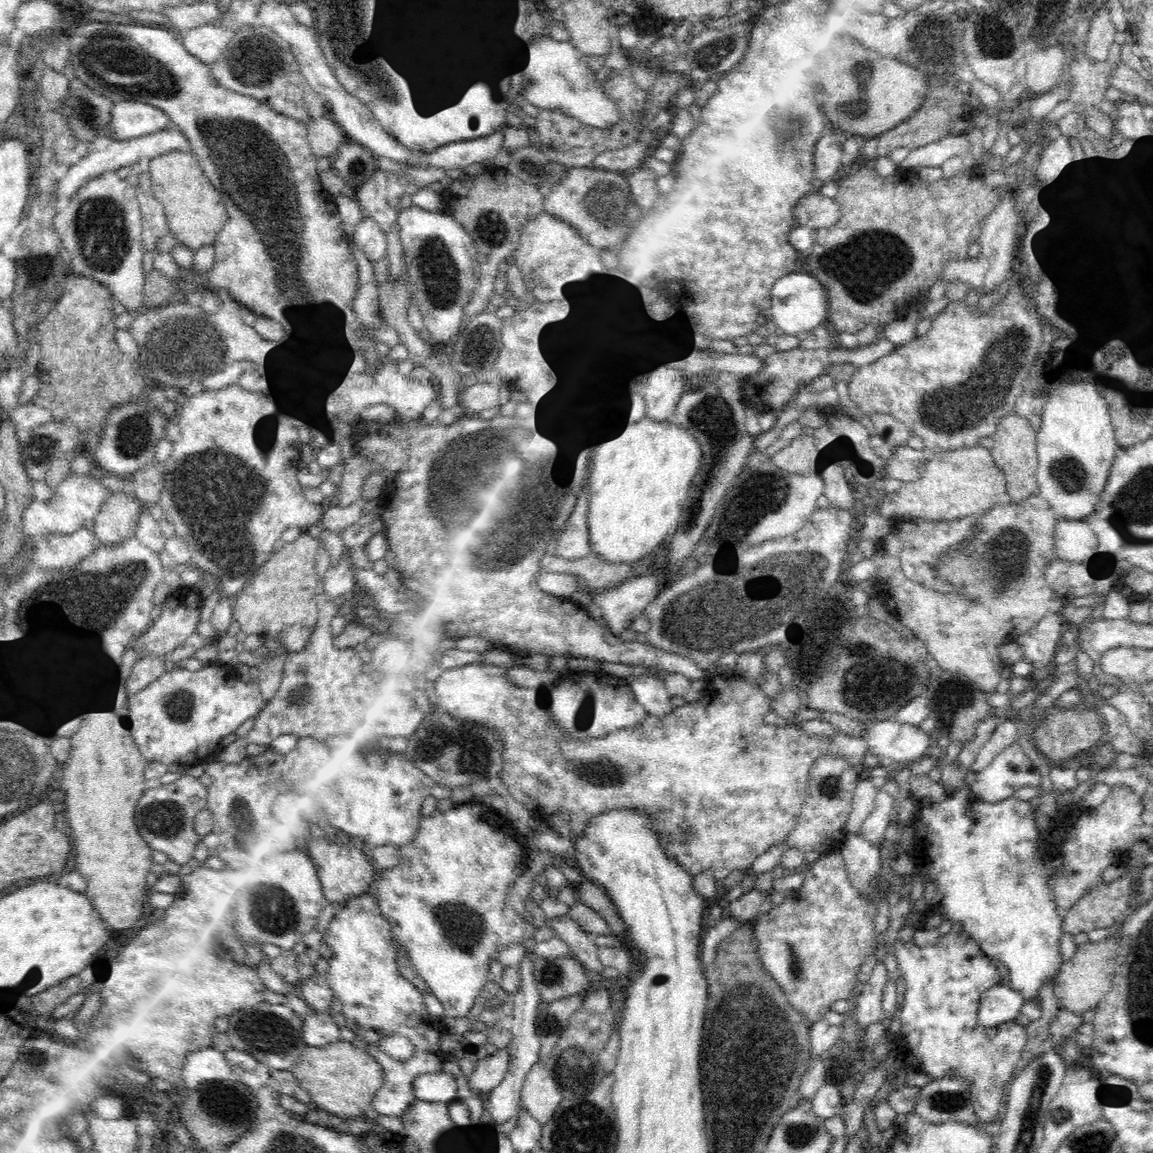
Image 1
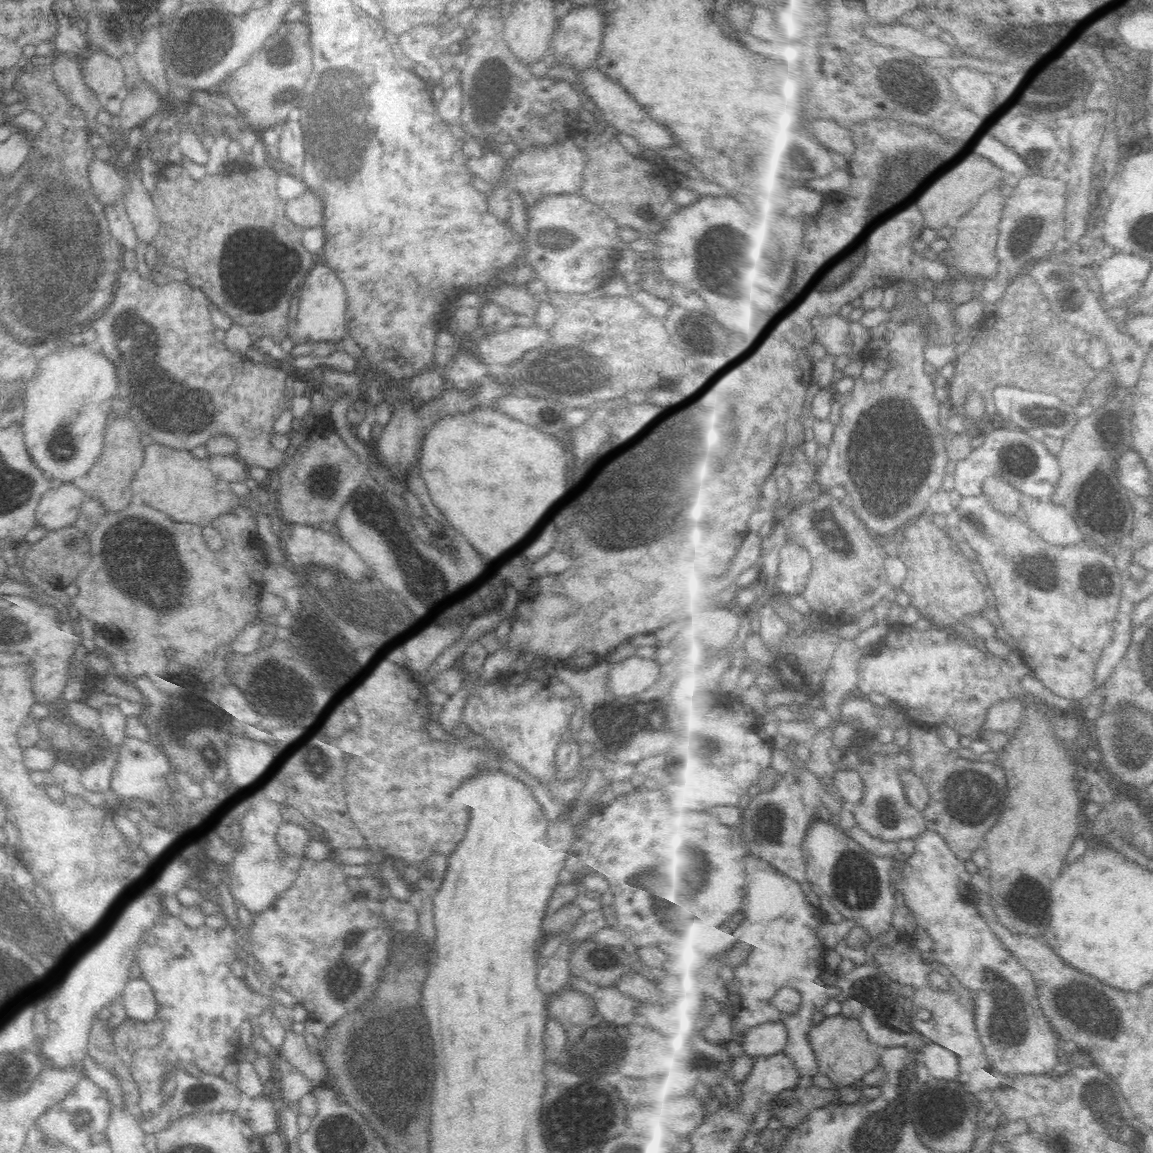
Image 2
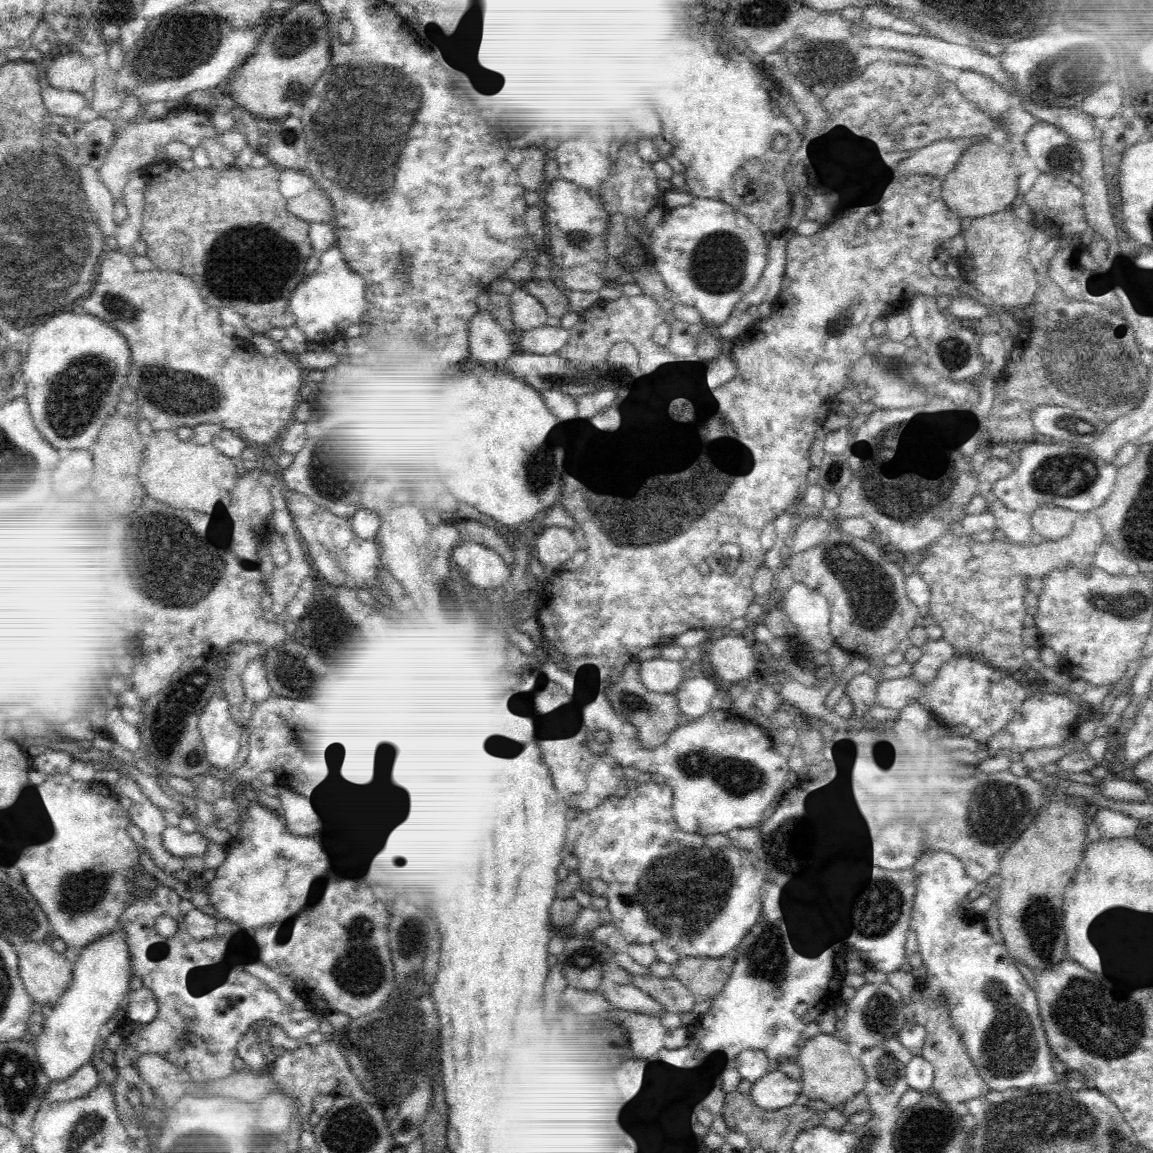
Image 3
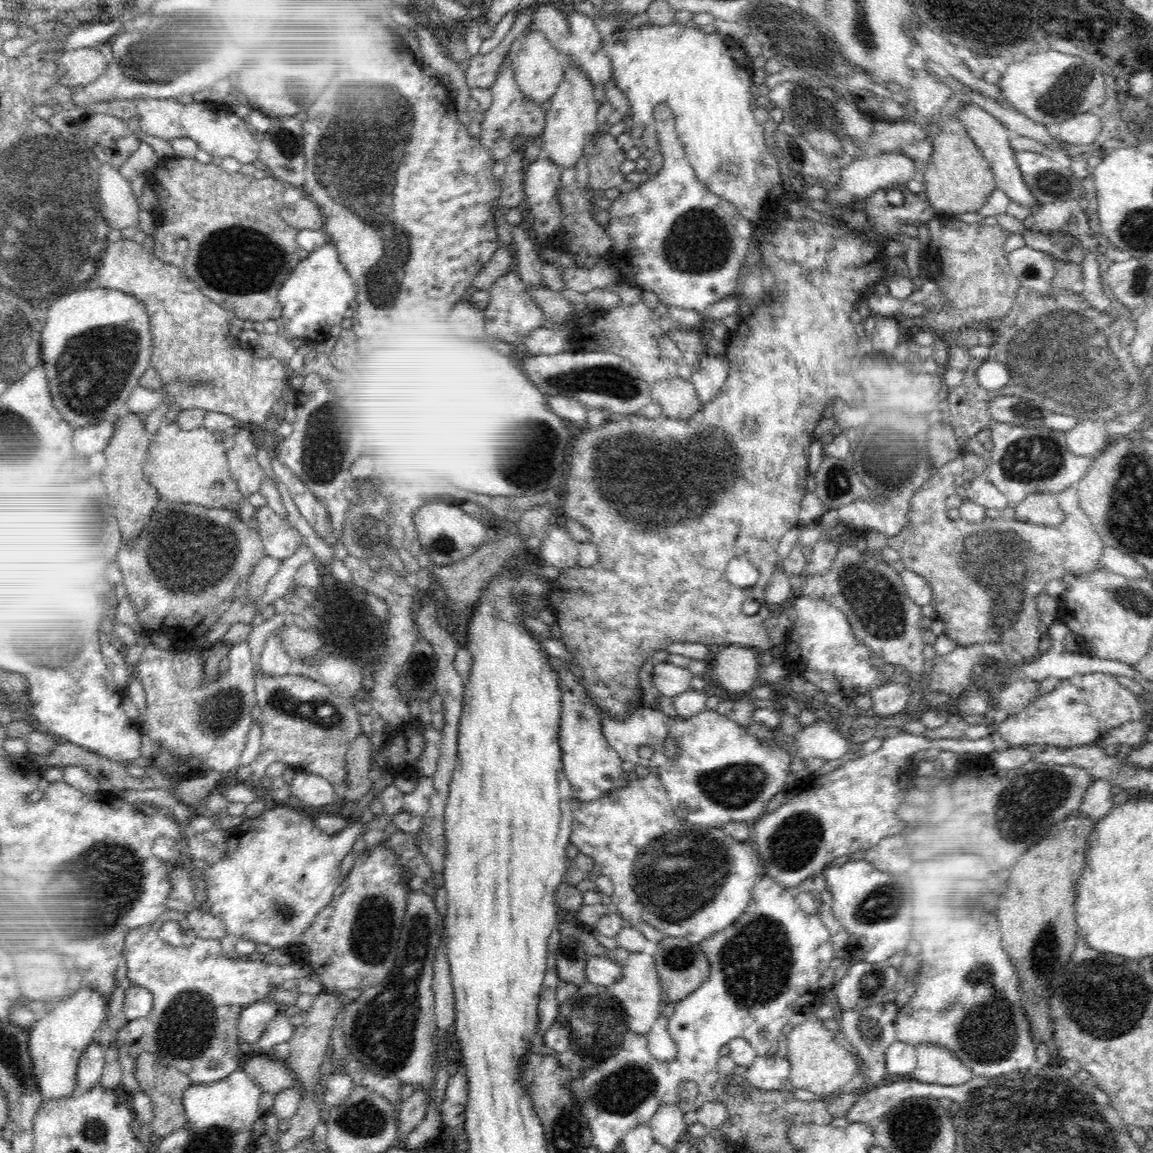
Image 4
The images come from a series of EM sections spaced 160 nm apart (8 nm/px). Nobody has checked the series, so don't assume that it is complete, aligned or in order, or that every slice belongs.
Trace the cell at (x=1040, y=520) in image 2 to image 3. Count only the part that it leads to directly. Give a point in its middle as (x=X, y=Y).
(x=1109, y=560)

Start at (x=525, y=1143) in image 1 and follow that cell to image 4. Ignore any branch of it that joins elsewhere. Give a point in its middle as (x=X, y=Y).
(x=636, y=1144)

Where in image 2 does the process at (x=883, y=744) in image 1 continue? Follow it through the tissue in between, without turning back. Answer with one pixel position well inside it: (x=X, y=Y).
(x=249, y=760)

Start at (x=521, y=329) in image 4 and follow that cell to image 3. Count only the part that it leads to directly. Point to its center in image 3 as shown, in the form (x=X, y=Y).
(x=528, y=313)

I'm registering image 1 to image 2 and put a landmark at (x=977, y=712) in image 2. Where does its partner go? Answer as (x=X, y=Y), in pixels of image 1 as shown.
(x=157, y=748)

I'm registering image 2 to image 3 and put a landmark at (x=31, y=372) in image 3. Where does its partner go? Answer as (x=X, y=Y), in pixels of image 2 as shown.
(x=37, y=389)

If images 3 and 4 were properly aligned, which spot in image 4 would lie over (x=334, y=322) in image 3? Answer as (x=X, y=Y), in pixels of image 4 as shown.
(x=322, y=318)

